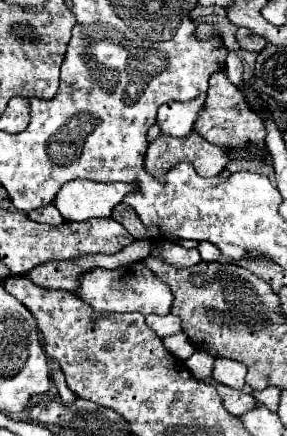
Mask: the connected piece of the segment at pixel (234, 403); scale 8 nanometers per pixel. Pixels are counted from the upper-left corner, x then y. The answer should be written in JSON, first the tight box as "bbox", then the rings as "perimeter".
{"bbox":[203,376,257,416],"perimeter":[[[213,376],[205,378],[203,382],[207,382],[207,384],[211,384],[213,388],[217,388],[219,396],[223,398],[223,406],[225,406],[233,416],[241,416],[241,414],[245,414],[247,410],[251,410],[251,408],[257,406],[257,402],[255,402],[255,398],[251,398],[251,394],[241,392],[241,390],[233,390],[233,388],[227,388],[227,386],[219,384]]]}

